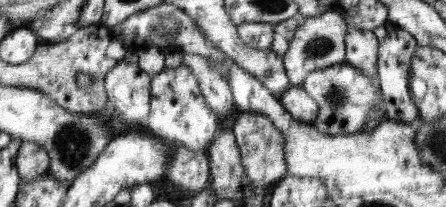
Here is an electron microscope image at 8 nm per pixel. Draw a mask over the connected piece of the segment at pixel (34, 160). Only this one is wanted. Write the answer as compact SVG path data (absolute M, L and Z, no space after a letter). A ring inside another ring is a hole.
M26 142L22 144L16 160L21 182L32 182L42 174L46 174L49 164L49 154L42 149L42 146L38 146L38 143Z

